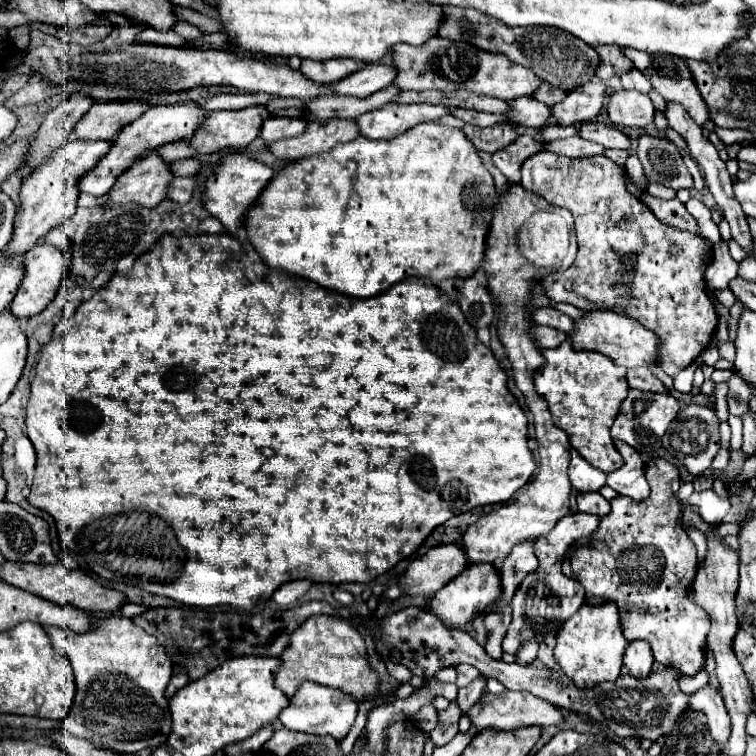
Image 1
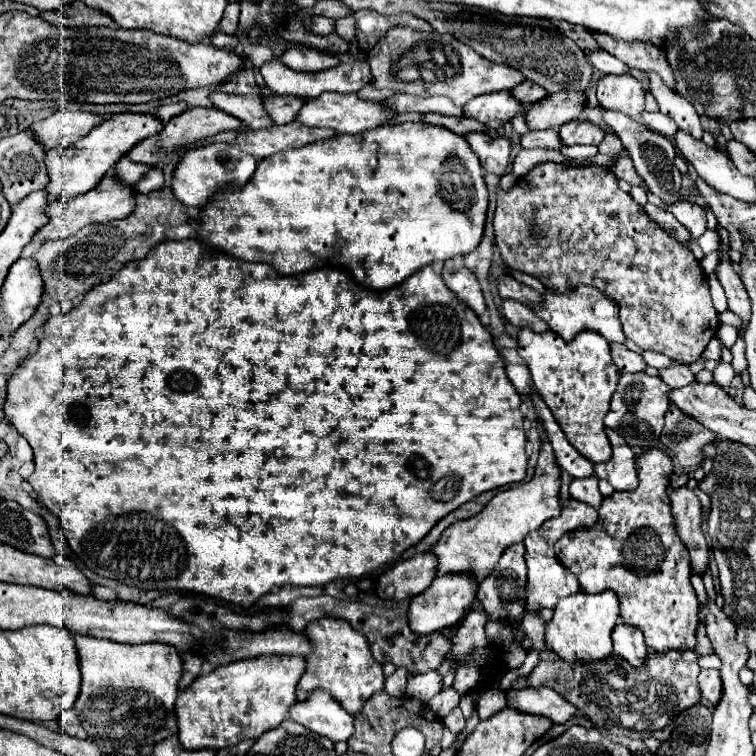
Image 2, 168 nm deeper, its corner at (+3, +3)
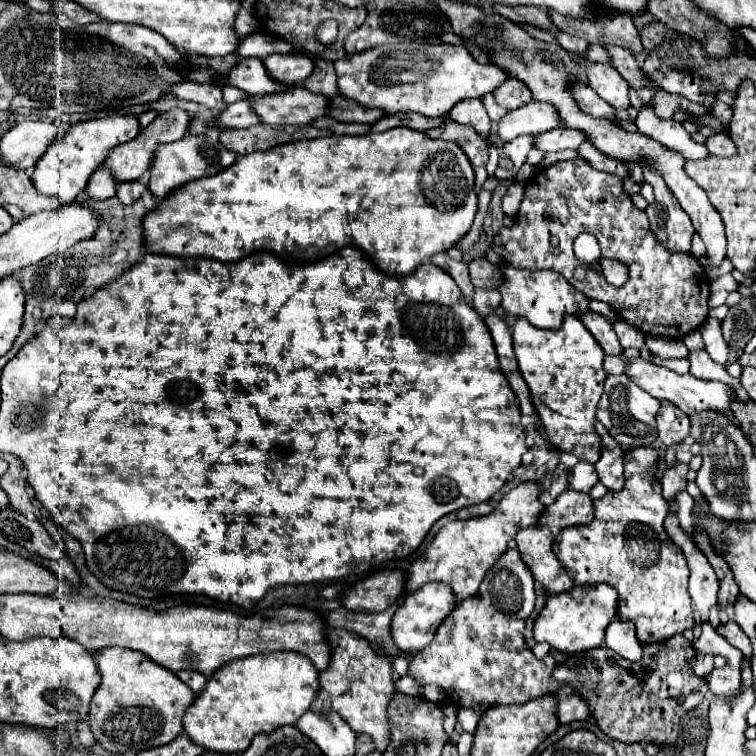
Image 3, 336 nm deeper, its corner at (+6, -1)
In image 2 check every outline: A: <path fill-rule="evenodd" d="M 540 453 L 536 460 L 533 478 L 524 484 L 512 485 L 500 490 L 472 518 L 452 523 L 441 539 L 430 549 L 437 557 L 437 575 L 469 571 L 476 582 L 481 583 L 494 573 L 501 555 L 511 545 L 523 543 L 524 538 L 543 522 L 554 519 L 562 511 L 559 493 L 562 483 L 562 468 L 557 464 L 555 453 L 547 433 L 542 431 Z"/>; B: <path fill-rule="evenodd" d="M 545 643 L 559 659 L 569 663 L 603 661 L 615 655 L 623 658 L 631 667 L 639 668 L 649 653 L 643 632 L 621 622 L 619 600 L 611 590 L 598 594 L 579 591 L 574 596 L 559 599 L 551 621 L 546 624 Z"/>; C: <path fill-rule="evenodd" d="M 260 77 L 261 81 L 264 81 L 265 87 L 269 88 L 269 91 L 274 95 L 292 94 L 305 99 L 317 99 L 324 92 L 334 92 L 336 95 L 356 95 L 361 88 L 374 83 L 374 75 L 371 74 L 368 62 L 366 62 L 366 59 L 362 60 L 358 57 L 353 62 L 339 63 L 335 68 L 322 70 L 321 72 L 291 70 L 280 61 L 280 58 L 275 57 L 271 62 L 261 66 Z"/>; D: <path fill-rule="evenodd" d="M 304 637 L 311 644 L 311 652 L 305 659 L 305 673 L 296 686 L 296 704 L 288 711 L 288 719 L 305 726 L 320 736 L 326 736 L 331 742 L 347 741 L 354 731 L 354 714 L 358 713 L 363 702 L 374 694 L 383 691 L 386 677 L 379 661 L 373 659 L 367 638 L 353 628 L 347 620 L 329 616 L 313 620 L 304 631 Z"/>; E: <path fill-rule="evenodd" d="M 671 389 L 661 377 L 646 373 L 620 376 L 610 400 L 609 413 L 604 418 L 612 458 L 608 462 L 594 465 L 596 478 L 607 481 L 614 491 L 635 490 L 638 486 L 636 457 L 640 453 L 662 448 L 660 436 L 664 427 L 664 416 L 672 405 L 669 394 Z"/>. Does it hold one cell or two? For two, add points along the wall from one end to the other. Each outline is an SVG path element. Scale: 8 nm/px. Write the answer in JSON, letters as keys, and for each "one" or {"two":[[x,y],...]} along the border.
{"A":"one","B":{"two":[[620,622],[614,626],[611,634],[612,652],[614,654]]},"C":"one","D":{"two":[[297,701],[304,699],[316,687],[322,687],[345,710],[353,715]]},"E":{"two":[[606,428],[609,427],[616,431],[637,455]]}}

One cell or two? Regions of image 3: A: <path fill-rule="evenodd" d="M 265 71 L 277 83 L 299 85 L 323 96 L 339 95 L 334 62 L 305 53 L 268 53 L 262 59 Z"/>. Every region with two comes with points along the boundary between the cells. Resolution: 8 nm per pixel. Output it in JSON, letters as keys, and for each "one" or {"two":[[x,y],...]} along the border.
{"A":{"two":[[316,58],[311,74],[302,85]]}}

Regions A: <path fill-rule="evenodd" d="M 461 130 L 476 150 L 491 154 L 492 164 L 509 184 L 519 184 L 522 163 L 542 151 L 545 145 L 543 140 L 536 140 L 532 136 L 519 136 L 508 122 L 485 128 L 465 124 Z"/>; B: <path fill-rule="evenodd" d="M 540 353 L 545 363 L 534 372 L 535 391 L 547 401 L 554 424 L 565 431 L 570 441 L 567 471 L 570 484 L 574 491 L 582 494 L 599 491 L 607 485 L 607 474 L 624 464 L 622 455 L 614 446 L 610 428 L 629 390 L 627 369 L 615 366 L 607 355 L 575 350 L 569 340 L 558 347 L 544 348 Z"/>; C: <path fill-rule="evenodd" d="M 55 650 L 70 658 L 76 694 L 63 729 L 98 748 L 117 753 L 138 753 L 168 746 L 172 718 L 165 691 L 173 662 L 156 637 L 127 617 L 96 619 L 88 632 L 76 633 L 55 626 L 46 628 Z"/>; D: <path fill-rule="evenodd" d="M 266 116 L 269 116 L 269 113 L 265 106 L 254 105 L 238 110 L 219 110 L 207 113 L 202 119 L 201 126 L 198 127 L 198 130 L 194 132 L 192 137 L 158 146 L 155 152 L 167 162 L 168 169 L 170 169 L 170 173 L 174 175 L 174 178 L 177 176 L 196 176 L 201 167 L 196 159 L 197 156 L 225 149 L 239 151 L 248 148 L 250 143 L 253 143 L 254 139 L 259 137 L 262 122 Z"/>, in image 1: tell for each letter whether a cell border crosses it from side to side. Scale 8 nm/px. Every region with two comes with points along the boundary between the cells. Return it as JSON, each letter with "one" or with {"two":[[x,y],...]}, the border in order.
{"A":{"two":[[519,136],[505,145],[491,154]]},"B":{"two":[[571,448],[573,447],[592,465],[606,474]]},"C":"one","D":{"two":[[195,158],[182,158],[173,160],[168,164]]}}

